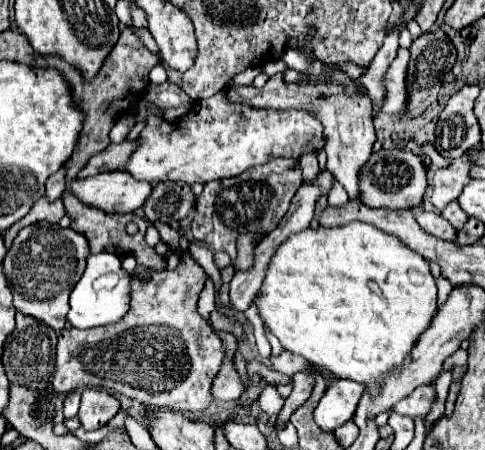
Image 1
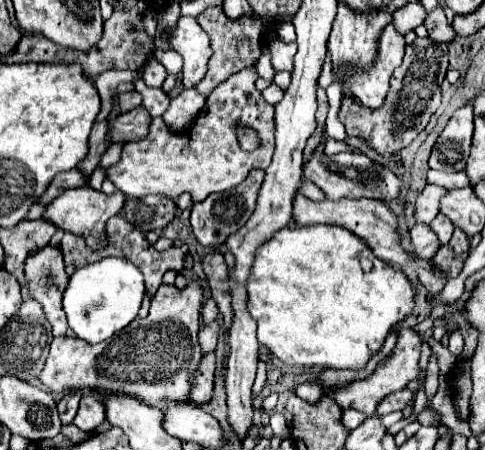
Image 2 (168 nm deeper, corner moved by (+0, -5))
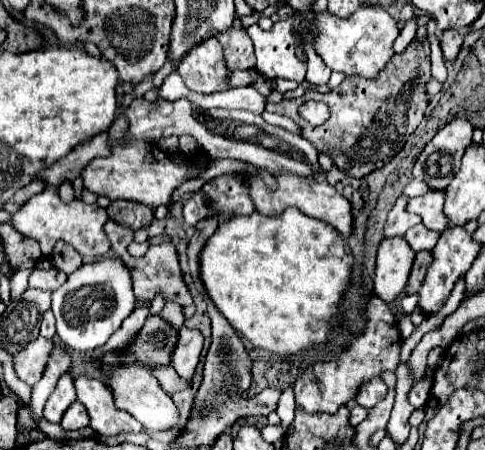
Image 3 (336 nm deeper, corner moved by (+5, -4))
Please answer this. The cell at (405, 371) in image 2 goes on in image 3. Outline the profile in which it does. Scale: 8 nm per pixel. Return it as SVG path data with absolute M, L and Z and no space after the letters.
M373 295L365 305L365 327L361 335L349 343L349 347L339 353L331 361L319 361L305 369L295 381L295 401L307 413L335 413L339 405L347 405L355 399L355 393L361 381L371 377L379 377L383 369L395 371L399 363L399 349L401 349L401 335L397 329L397 321L383 299Z

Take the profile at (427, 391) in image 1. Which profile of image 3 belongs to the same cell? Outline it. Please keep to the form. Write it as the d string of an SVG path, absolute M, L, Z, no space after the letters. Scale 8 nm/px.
M373 377L373 379L363 381L359 385L359 393L355 395L355 403L371 409L379 403L379 399L383 399L383 393L387 393L387 385L379 377Z

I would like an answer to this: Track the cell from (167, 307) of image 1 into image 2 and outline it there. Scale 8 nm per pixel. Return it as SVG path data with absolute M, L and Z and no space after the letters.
M200 280L188 282L182 290L174 284L162 284L152 298L148 316L136 318L128 328L120 330L120 334L100 344L88 344L76 336L54 338L38 378L46 390L54 394L100 390L108 394L126 394L152 406L166 400L176 404L190 402L194 374L202 360L198 342L202 304L204 288Z

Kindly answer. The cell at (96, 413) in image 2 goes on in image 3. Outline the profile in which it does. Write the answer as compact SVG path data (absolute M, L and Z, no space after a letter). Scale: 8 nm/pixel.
M77 401L63 413L63 419L61 419L61 427L65 431L77 431L77 429L83 429L89 425L89 417L87 417L87 411L83 409L83 405L79 405Z

